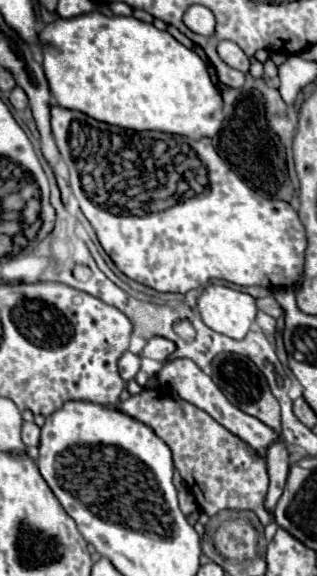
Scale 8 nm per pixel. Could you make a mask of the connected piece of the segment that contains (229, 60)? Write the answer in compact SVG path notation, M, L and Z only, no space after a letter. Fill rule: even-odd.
M222 41L218 45L218 55L222 57L222 61L226 65L230 65L230 67L242 71L242 73L248 73L250 61L248 61L248 57L244 55L244 51L234 41Z

